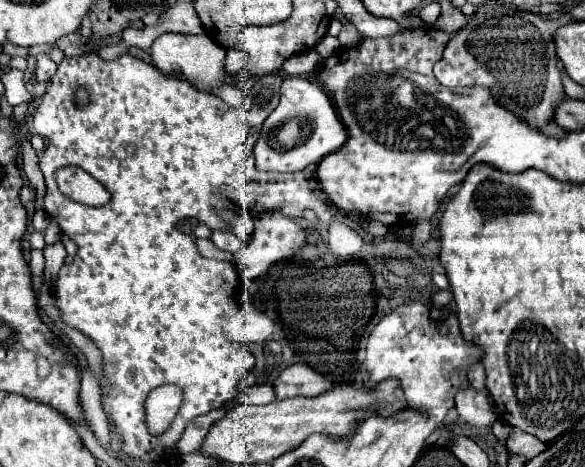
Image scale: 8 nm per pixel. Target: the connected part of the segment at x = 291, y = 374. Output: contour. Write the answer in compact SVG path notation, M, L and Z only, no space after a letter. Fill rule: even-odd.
M298 362L286 370L280 372L280 376L274 380L274 392L276 398L294 398L294 396L306 396L314 398L320 396L322 392L332 388L332 376L320 374L312 366Z

